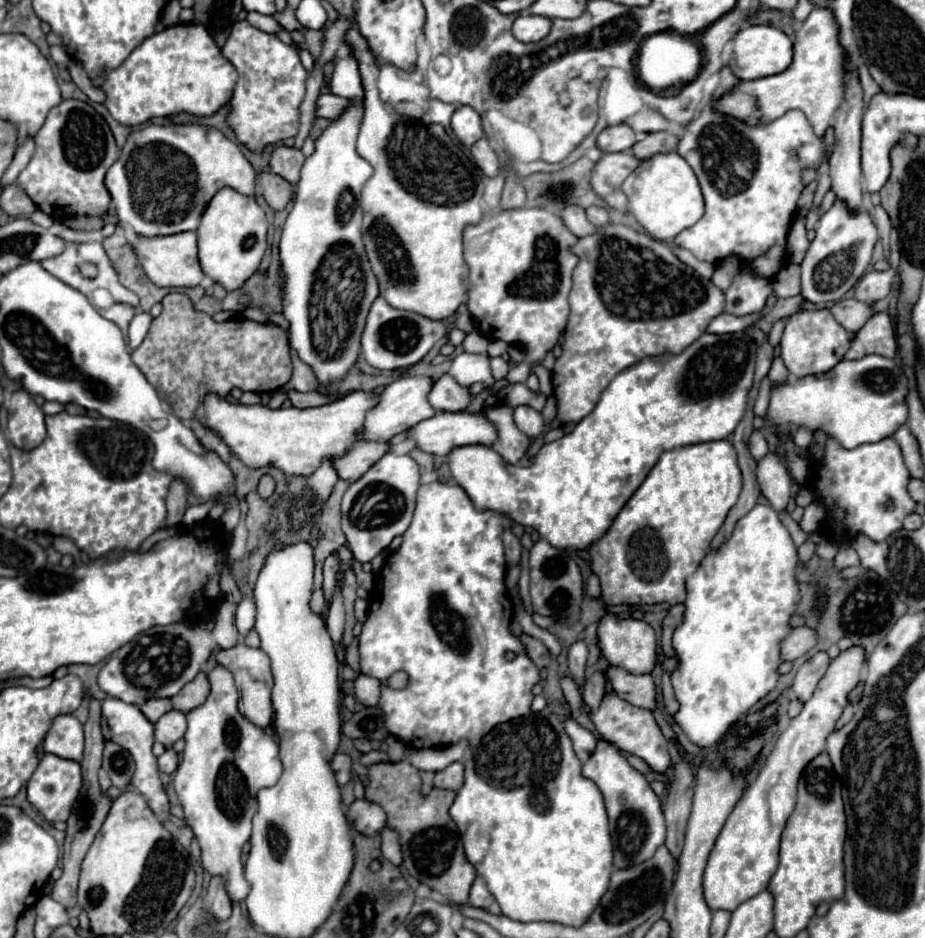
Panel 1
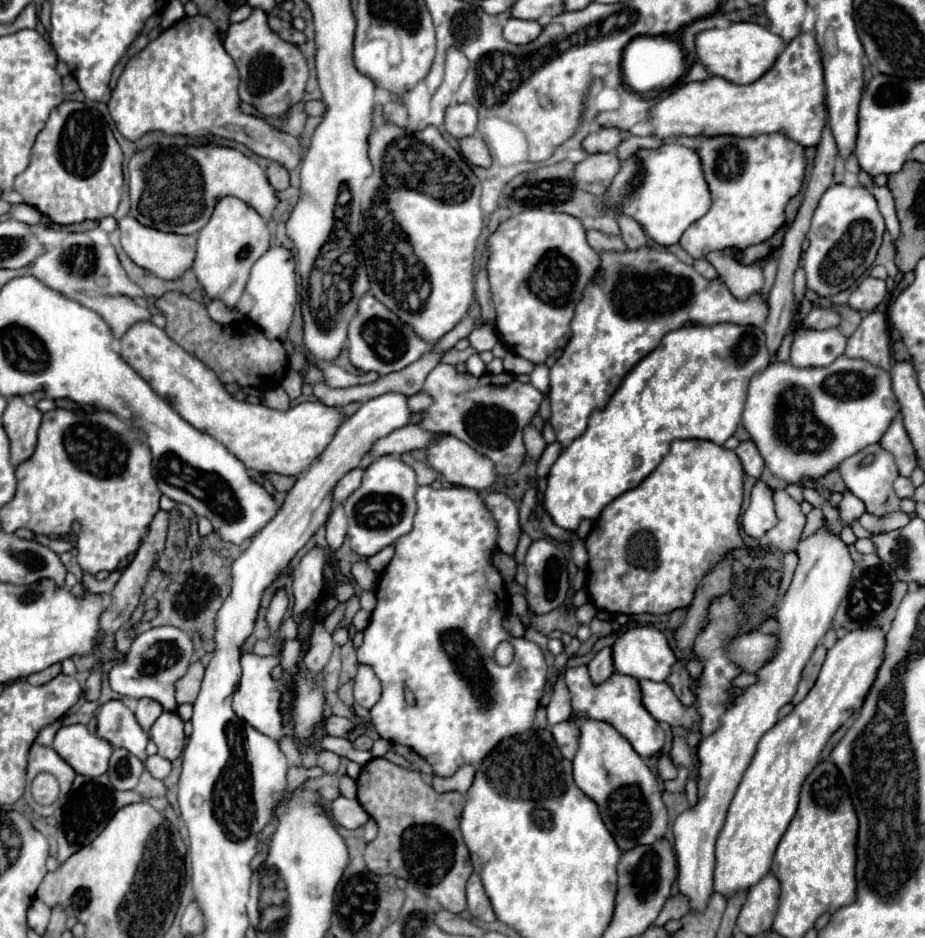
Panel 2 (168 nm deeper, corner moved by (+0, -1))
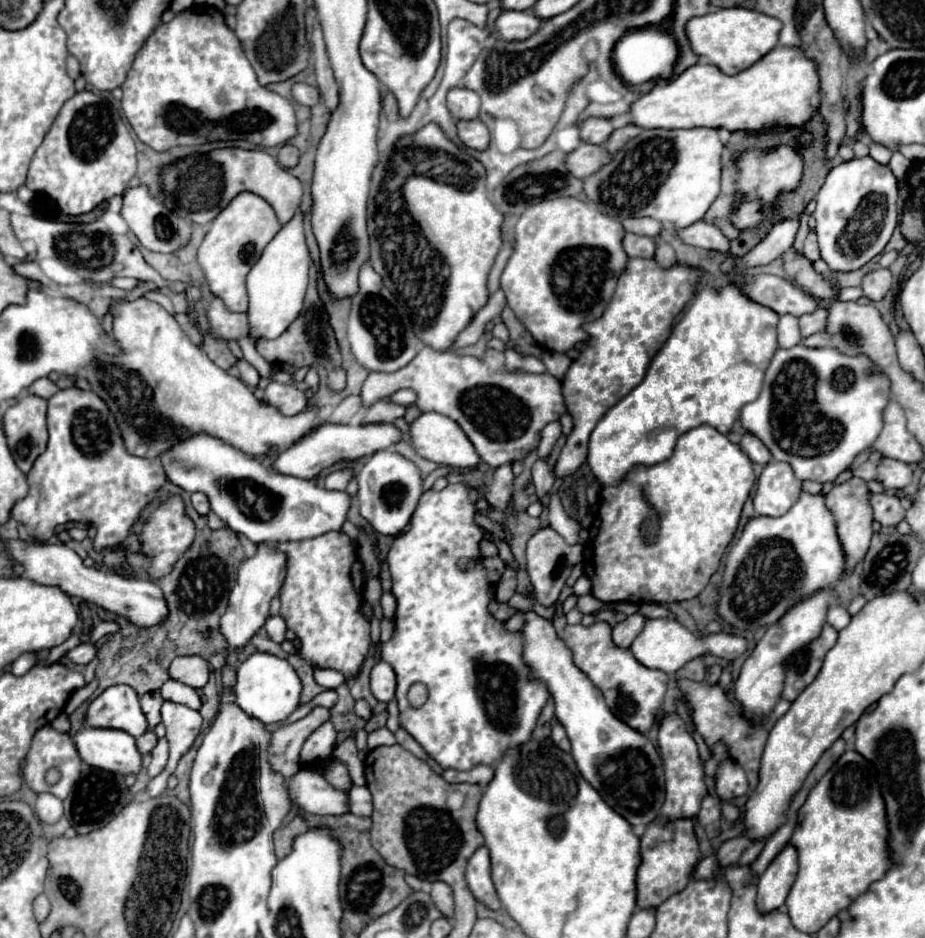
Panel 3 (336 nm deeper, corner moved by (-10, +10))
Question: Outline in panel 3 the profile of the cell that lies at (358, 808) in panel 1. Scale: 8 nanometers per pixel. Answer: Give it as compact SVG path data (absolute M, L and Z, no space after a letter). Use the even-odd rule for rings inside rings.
M301 769L287 783L291 805L311 815L343 815L349 811L349 795L333 789L319 773Z

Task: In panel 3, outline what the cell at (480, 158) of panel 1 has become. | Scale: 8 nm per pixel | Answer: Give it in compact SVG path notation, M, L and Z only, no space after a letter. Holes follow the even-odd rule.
M479 119L457 121L457 135L459 135L461 143L469 149L483 151L489 145L489 129Z

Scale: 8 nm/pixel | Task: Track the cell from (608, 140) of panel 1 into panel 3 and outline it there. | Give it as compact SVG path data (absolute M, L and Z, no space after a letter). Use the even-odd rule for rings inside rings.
M585 119L579 125L579 137L585 143L593 143L593 145L601 145L609 135L613 133L613 125L609 119Z

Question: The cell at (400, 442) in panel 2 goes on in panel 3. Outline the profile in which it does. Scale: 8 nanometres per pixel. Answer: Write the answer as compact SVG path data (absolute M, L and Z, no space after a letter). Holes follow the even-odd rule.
M381 423L381 425L319 425L313 431L309 431L303 439L299 439L297 443L289 445L285 451L281 451L273 463L271 469L283 475L293 475L299 479L315 479L319 473L323 473L325 469L329 469L335 463L341 461L353 461L359 459L361 455L373 455L375 451L387 449L389 445L401 441L401 433L389 425L389 423Z

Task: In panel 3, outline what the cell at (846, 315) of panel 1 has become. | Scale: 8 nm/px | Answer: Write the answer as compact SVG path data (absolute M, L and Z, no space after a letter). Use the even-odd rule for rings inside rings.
M819 309L815 313L809 313L809 315L803 315L799 317L799 329L801 329L801 337L809 337L813 333L819 333L825 329L825 321L827 321L827 311L825 309Z

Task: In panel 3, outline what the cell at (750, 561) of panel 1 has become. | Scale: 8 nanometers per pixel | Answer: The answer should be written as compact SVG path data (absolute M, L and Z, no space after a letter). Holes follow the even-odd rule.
M769 461L759 475L757 491L753 497L755 513L779 517L785 515L799 499L803 481L795 477L789 463Z

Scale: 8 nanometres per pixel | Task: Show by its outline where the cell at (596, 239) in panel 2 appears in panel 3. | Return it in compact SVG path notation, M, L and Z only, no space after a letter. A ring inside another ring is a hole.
M627 233L625 239L623 239L623 247L625 247L625 253L633 259L633 257L639 257L639 259L653 259L655 257L655 241L651 237L641 237L641 235L633 235L633 233Z

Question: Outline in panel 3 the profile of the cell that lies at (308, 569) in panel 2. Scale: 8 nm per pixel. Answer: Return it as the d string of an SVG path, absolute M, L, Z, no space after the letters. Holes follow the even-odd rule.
M329 531L299 543L277 543L275 549L287 555L287 575L279 591L279 615L301 641L299 657L311 667L335 669L347 679L357 677L369 651L371 627L361 613L365 579L357 543L343 531Z

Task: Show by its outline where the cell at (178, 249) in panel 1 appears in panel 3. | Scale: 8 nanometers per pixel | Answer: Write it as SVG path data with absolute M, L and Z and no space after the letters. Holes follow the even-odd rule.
M147 185L131 187L123 193L121 217L127 221L129 229L137 235L139 243L151 251L157 251L157 253L171 253L171 251L183 247L183 243L187 243L187 239L191 237L189 221L185 221L183 217L169 211L159 199L151 197Z

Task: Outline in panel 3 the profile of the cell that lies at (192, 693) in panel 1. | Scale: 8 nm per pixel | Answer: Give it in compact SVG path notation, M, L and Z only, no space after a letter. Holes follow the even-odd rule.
M199 655L175 657L173 663L169 665L169 677L183 685L199 689L209 679L209 663Z

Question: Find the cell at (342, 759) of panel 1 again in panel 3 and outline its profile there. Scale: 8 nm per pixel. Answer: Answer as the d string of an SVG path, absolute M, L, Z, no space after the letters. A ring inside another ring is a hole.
M325 721L321 723L309 737L307 741L303 743L303 749L301 749L301 763L315 763L315 761L321 761L321 759L327 759L331 757L337 741L337 731L333 727L331 721Z

